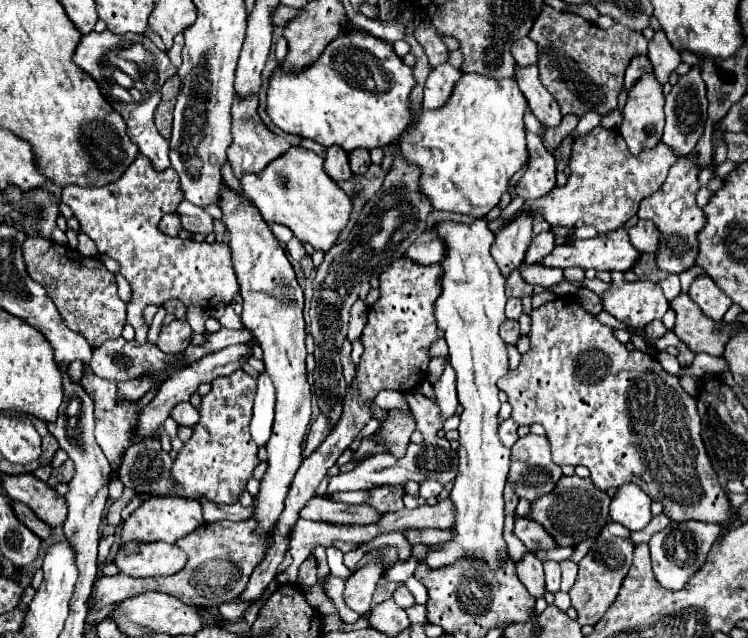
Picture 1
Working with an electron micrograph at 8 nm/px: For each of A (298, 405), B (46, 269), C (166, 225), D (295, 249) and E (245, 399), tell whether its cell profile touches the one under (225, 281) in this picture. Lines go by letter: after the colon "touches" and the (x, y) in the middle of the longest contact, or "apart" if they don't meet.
A: touches (233, 264)
B: touches (125, 314)
C: touches (163, 232)
D: apart
E: apart

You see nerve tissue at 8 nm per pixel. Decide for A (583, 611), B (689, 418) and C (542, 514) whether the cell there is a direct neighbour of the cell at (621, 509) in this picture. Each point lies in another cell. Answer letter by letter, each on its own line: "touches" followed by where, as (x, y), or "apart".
A: touches (620, 524)
B: touches (639, 487)
C: touches (609, 509)

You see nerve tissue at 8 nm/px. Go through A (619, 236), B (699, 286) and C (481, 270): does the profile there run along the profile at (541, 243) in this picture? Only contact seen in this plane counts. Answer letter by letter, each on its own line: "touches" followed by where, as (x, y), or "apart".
A: touches (548, 254)
B: apart
C: apart

